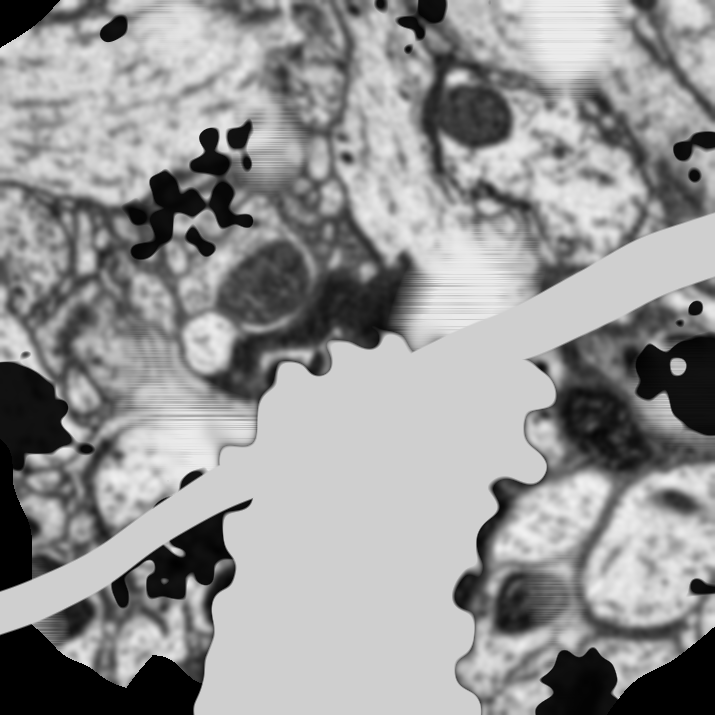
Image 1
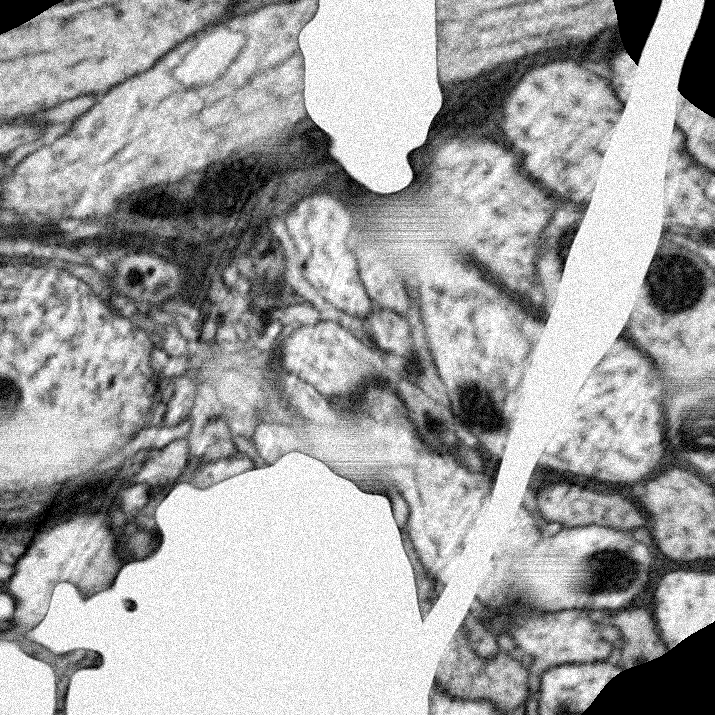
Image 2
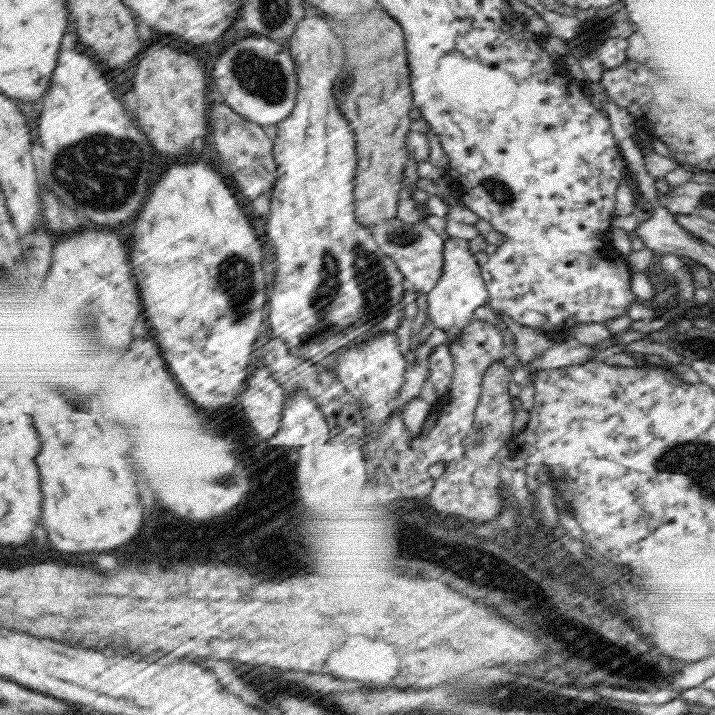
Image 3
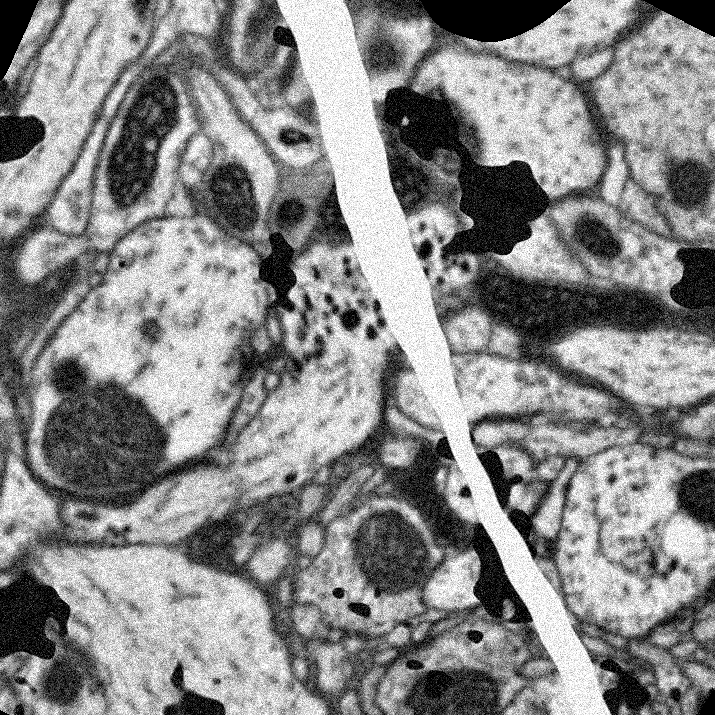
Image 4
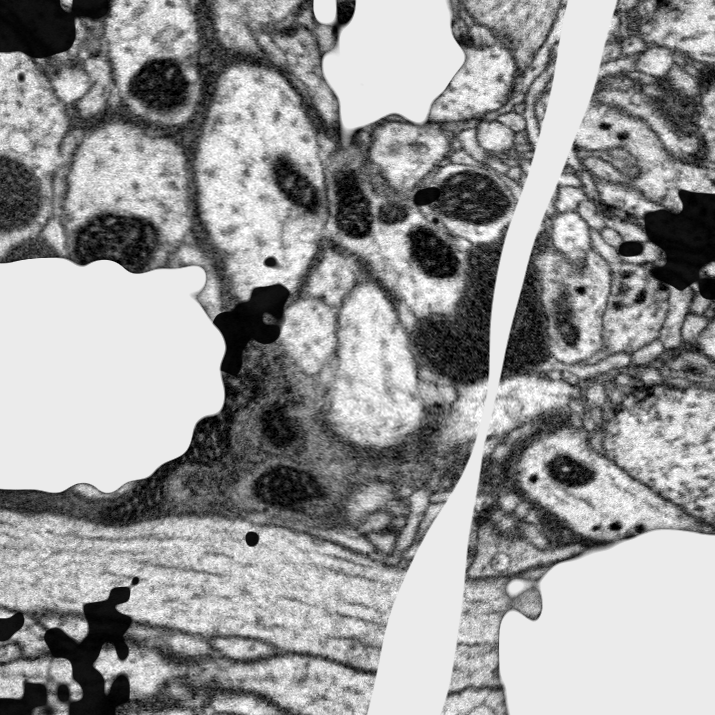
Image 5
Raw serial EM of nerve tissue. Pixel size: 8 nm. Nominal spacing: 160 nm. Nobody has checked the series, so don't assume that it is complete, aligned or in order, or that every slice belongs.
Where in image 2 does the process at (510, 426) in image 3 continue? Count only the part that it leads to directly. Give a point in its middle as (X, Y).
(209, 437)

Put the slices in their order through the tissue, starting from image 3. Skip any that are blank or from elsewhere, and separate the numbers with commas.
3, 2, 5, 1, 4

